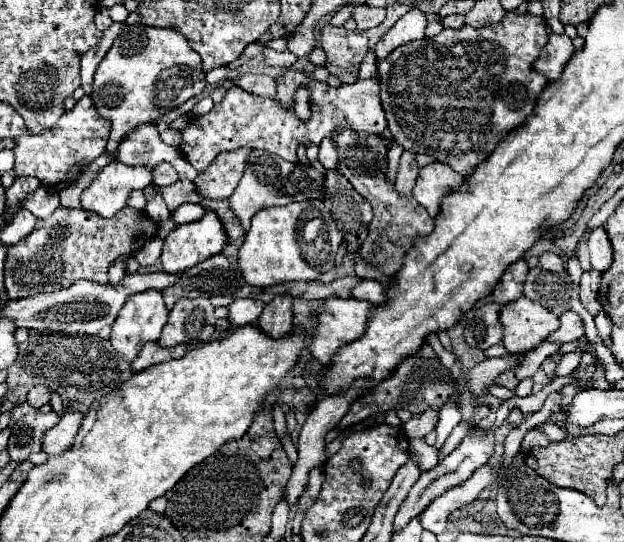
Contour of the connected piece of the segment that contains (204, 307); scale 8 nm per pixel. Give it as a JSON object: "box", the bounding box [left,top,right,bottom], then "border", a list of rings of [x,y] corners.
{"box":[158,300,216,346],"border":[[[180,300],[170,310],[158,344],[176,346],[180,342],[208,342],[214,332],[214,322],[216,316],[210,300]]]}

